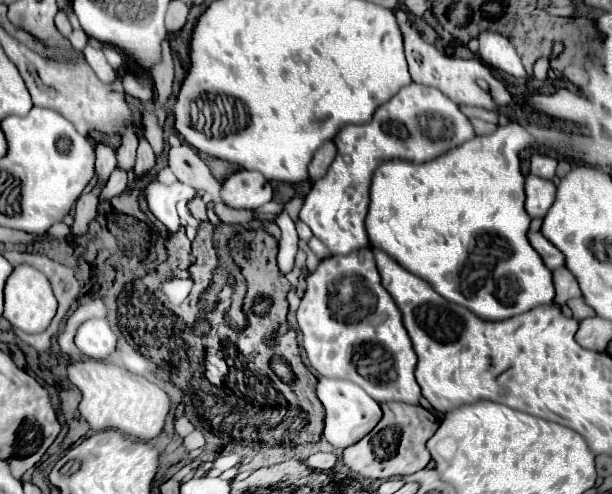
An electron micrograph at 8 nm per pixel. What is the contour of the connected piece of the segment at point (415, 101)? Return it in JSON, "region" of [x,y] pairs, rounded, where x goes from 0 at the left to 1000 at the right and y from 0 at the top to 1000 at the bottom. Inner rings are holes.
{"region":[[[668,168],[616,221],[606,249],[564,253],[551,269],[551,318],[538,346],[511,370],[489,439],[498,455],[505,455],[511,476],[528,488],[541,516],[567,516],[574,508],[596,504],[603,500],[596,439],[603,423],[603,379],[613,342],[636,322],[694,330],[740,298],[750,298],[770,277],[776,277],[770,245],[734,196],[727,196],[727,188],[711,176]]]}

